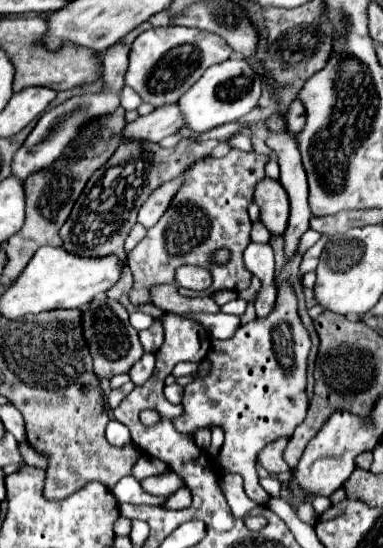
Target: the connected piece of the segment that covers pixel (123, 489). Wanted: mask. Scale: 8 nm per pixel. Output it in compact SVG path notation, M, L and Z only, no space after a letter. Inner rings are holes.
M127 477L123 481L119 481L113 487L113 495L119 503L143 503L143 505L163 505L167 501L167 497L153 497L149 493L145 493L139 485L139 481L135 481L133 477Z

